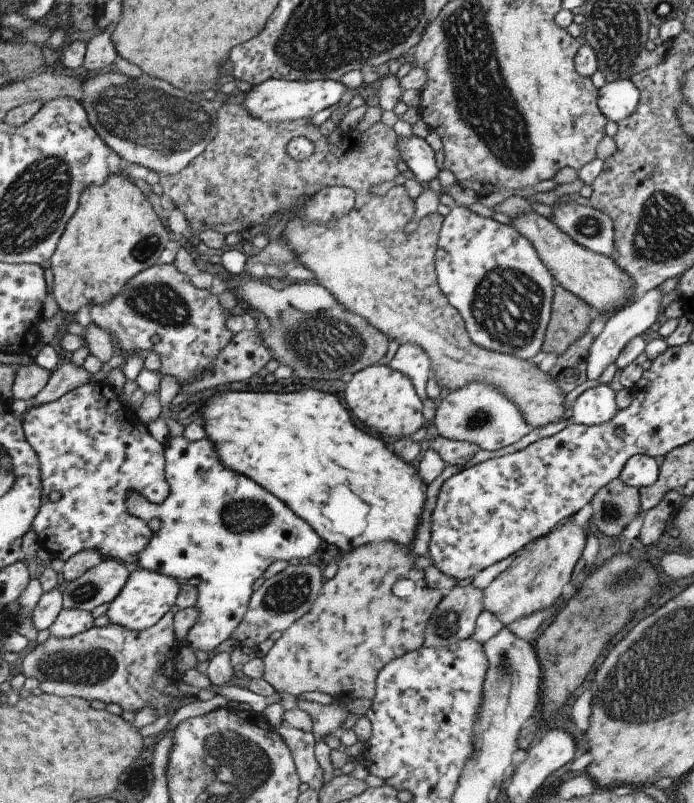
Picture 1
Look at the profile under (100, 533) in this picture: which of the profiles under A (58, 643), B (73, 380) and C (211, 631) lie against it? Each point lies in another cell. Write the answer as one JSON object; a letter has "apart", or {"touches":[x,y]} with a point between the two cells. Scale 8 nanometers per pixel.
{"A":"apart","B":{"touches":[60,397]},"C":{"touches":[147,500]}}

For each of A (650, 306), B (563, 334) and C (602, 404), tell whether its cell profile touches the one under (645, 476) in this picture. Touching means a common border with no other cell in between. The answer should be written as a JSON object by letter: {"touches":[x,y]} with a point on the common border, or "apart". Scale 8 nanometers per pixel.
{"A":"apart","B":"apart","C":"apart"}

